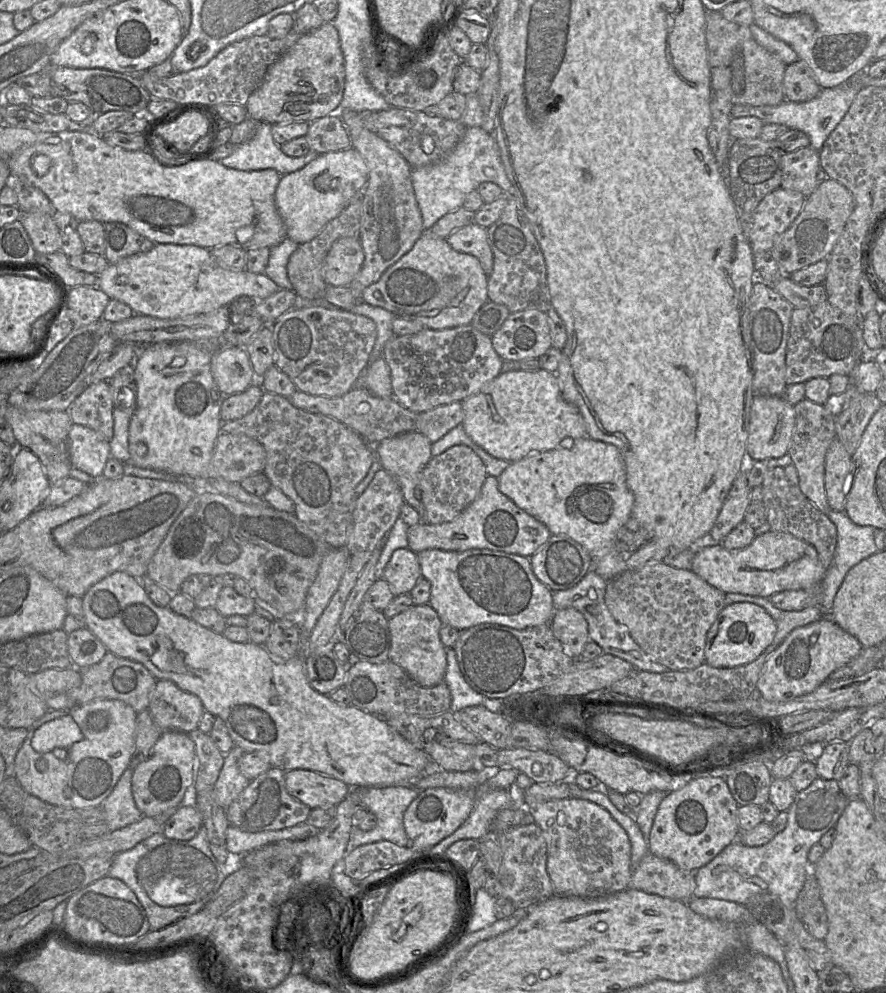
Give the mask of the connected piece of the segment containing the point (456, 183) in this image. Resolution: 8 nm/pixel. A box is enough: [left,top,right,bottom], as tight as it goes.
[412,127,512,232]

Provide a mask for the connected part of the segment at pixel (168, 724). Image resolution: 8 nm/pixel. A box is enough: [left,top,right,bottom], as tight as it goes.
[148,679,205,733]

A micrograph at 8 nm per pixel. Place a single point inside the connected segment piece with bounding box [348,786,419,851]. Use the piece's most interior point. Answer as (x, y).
(388, 804)

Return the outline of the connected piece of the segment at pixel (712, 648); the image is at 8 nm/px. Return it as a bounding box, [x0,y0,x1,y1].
[705,603,777,668]

